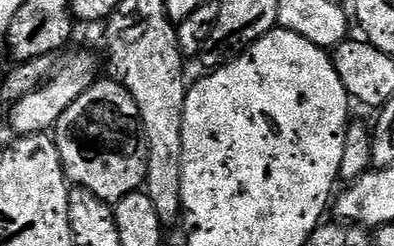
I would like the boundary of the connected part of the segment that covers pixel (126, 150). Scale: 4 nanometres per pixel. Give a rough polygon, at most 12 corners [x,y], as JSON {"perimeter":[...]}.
{"perimeter":[[94,85],[52,135],[71,185],[116,202],[145,185],[132,94]]}

